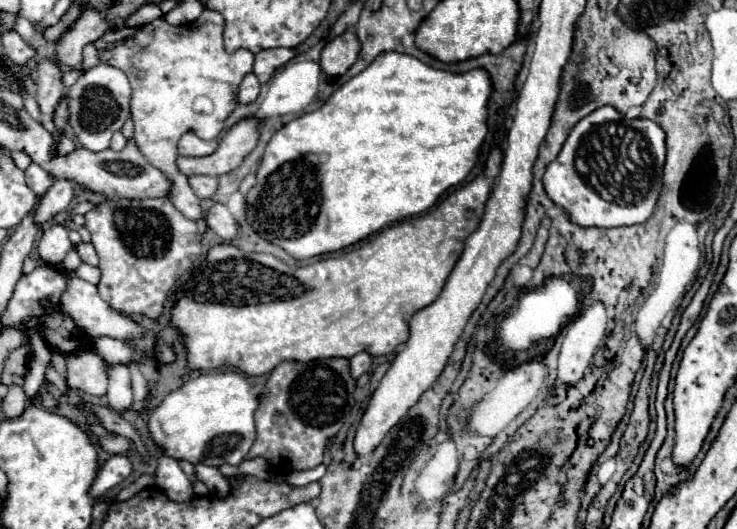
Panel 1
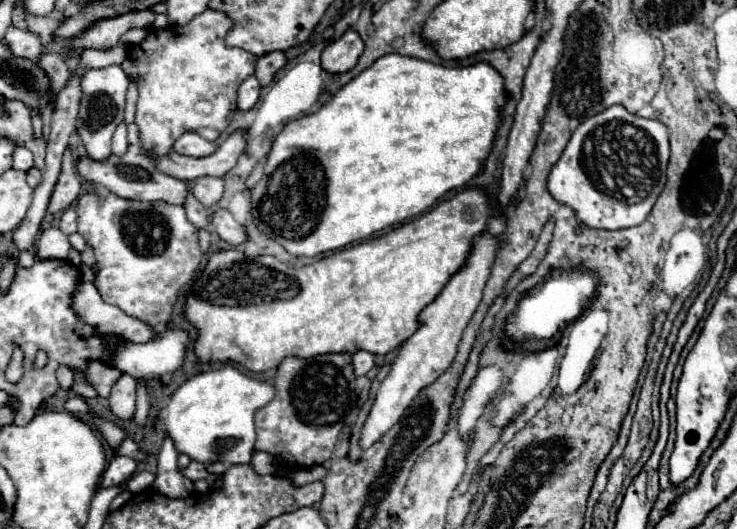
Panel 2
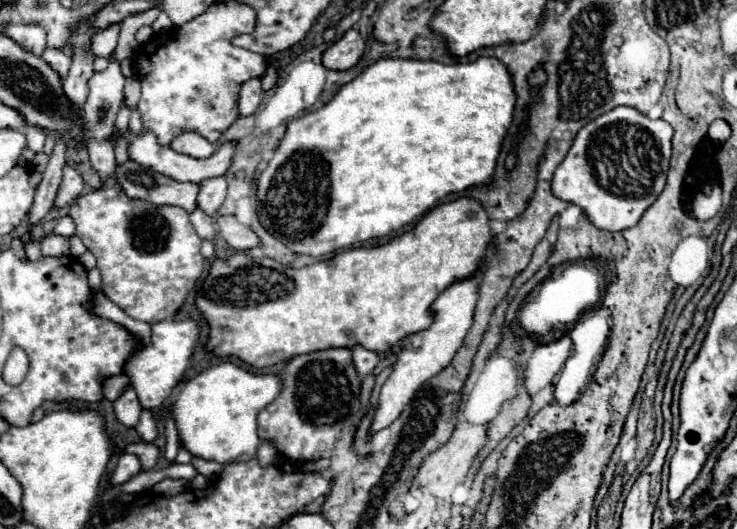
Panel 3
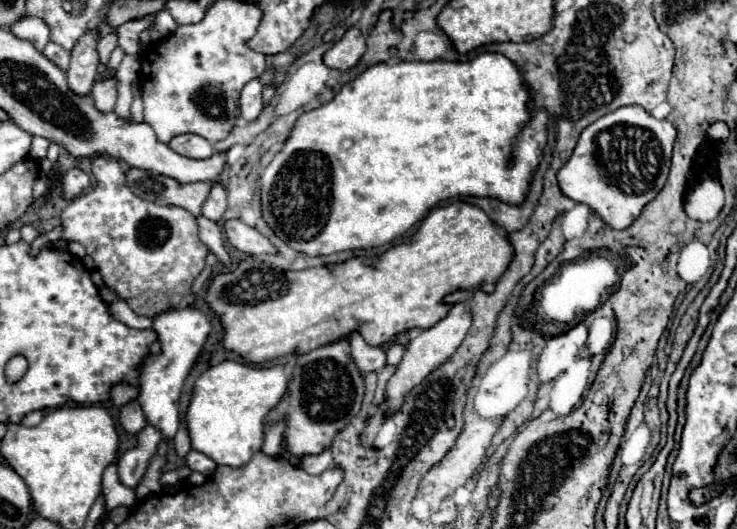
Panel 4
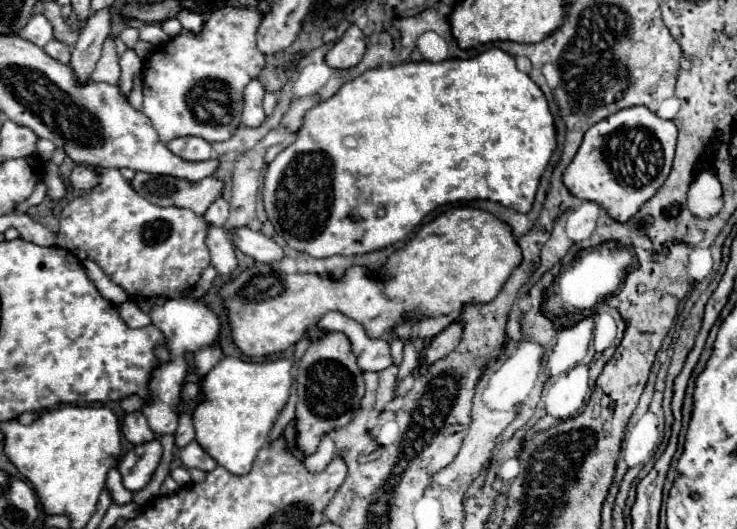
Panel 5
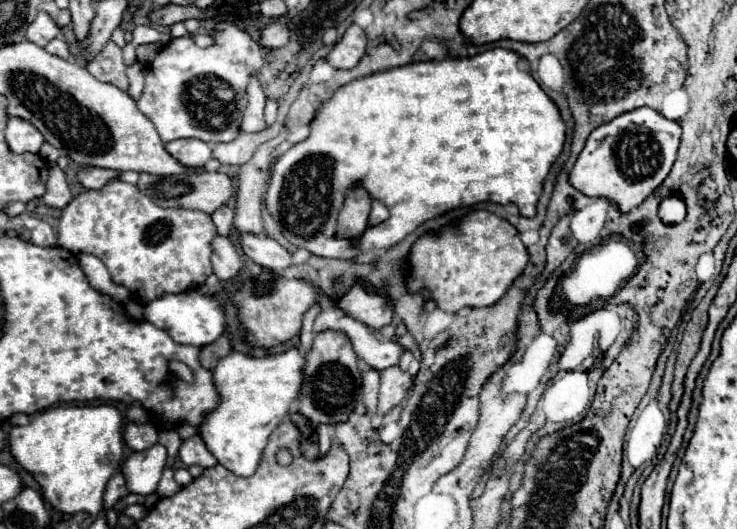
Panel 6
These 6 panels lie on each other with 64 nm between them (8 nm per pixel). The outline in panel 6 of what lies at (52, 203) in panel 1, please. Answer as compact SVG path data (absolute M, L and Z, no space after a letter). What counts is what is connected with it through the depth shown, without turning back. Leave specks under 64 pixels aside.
M80 168L76 172L76 180L86 188L86 190L96 190L102 188L106 182L118 178L118 172L106 170L106 168Z

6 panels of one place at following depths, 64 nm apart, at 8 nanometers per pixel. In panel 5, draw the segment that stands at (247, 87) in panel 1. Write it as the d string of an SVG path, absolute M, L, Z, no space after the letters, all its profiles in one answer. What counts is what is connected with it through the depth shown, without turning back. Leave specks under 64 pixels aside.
M252 80L244 90L244 110L242 110L242 122L246 126L260 126L266 118L262 110L262 96L264 86L258 80Z

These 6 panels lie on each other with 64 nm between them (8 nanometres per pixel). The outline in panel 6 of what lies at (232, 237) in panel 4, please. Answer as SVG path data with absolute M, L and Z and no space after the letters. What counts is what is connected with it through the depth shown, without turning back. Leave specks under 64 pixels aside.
M242 232L240 246L248 258L252 258L256 264L260 264L272 272L282 272L290 266L290 260L292 260L290 252L272 238L256 236L252 232Z

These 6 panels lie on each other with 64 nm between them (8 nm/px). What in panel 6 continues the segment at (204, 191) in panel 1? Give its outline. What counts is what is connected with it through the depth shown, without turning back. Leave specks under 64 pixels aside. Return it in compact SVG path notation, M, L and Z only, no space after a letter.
M224 206L224 208L218 208L216 212L212 212L210 216L212 216L212 222L216 224L218 232L224 234L224 236L228 236L230 230L232 230L232 216L234 216L232 210L228 206Z

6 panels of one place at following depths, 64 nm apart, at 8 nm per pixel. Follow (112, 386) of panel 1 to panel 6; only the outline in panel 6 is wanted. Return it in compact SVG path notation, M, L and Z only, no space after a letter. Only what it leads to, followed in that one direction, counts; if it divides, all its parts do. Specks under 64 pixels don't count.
M128 420L124 426L124 440L132 450L146 450L152 444L156 444L156 438L158 438L158 430L150 422L136 424Z

